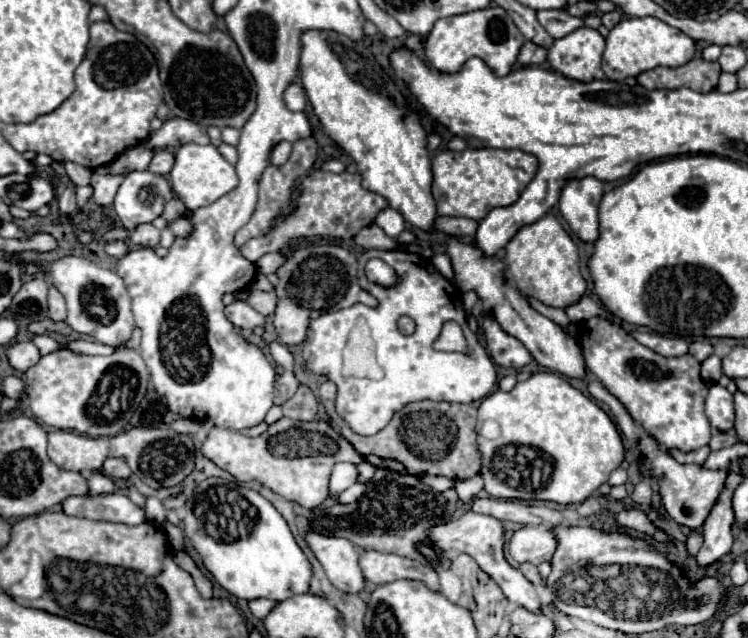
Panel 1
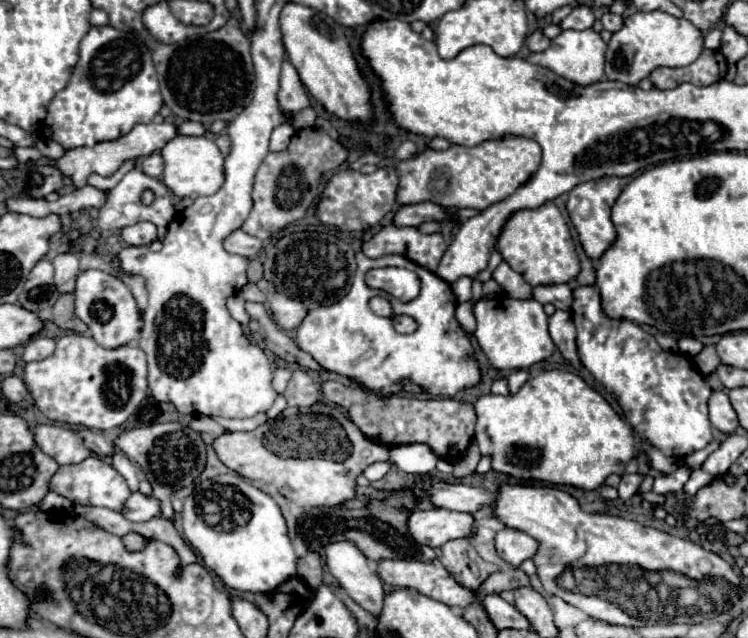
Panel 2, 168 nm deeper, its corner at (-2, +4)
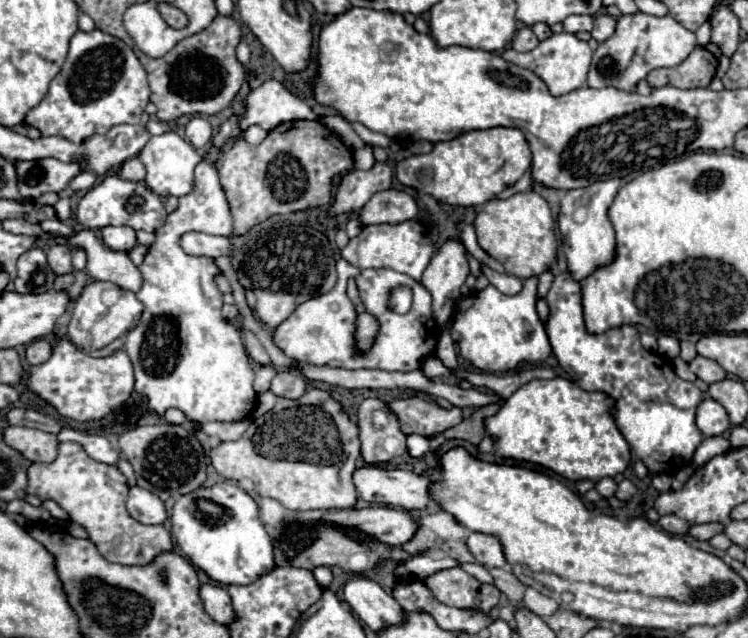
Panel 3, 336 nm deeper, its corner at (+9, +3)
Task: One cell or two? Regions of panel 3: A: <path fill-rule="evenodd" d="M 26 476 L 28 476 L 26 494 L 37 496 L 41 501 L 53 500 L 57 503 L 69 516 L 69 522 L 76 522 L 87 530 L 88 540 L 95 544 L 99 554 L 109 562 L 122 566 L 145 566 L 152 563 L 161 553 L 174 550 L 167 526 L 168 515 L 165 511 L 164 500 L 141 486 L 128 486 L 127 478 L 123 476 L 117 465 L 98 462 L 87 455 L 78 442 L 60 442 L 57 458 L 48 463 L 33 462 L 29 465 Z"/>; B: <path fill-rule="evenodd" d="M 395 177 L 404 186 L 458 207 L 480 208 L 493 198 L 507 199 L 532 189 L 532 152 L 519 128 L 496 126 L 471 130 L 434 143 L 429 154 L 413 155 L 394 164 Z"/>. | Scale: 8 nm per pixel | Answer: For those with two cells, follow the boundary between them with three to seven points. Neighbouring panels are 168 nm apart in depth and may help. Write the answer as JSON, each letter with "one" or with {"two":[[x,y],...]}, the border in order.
{"A":{"two":[[130,487],[125,502],[128,513],[145,524],[166,524]]},"B":{"two":[[531,167],[513,185],[503,189],[495,197]]}}

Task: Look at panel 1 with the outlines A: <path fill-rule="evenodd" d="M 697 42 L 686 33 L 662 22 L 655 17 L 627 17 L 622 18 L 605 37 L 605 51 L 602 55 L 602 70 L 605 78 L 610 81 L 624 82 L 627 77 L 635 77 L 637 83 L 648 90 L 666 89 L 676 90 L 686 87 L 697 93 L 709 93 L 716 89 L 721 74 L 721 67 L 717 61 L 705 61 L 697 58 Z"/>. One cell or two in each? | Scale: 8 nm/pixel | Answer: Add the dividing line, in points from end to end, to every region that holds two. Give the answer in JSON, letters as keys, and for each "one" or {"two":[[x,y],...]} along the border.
{"A":{"two":[[695,57],[675,67],[654,66],[643,70],[635,77]]}}

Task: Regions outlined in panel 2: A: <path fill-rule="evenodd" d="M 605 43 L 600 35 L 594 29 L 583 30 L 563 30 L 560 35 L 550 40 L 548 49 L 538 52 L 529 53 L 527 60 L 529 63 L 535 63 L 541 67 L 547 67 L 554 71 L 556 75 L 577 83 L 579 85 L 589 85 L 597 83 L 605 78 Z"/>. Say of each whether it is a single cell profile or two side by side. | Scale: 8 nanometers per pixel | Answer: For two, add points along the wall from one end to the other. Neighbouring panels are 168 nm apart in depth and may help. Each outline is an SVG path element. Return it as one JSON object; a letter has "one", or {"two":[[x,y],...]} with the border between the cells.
{"A":"one"}

